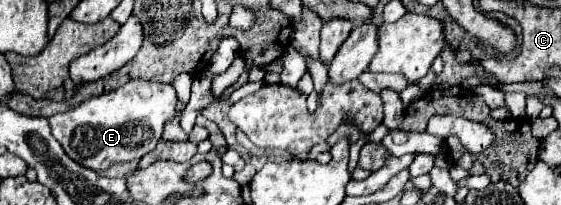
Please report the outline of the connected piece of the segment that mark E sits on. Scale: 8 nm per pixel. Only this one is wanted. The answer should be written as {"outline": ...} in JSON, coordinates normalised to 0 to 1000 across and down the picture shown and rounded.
{"outline":[[[235,390],[210,439],[150,488],[121,546],[96,556],[89,624],[114,741],[150,820],[185,839],[200,800],[235,790],[271,741],[289,673],[292,605],[314,566],[314,439],[303,410]]]}

